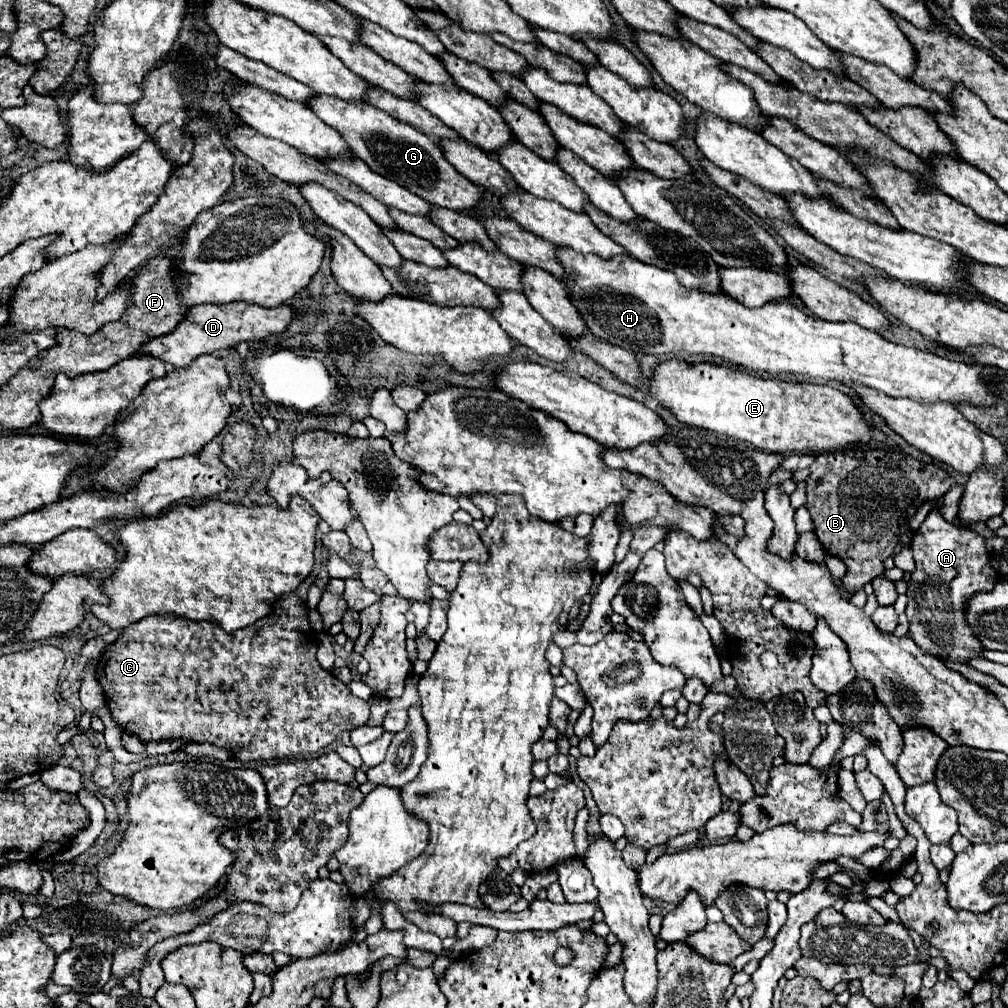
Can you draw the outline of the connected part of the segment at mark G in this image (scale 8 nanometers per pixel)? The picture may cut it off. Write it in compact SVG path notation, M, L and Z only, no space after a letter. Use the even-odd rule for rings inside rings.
M316 96L314 104L310 104L312 112L324 120L328 126L336 128L346 142L350 142L352 152L364 160L374 172L380 176L398 182L400 186L408 188L410 192L430 200L434 206L442 206L448 210L464 212L474 210L482 202L482 192L476 184L464 178L446 158L444 152L434 140L426 134L410 128L388 116L386 112L374 108L372 104L350 104L346 100L338 100L334 96Z

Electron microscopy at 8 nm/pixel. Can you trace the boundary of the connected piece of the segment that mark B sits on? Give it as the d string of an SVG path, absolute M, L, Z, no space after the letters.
M850 448L842 452L818 454L810 466L810 476L806 478L806 494L814 534L822 542L824 550L846 564L846 574L840 578L842 586L854 594L870 584L874 578L884 574L884 560L894 554L894 548L902 532L910 530L910 518L916 510L934 498L942 498L954 484L954 478L940 466L920 462L904 452L892 450L870 450L870 448Z

